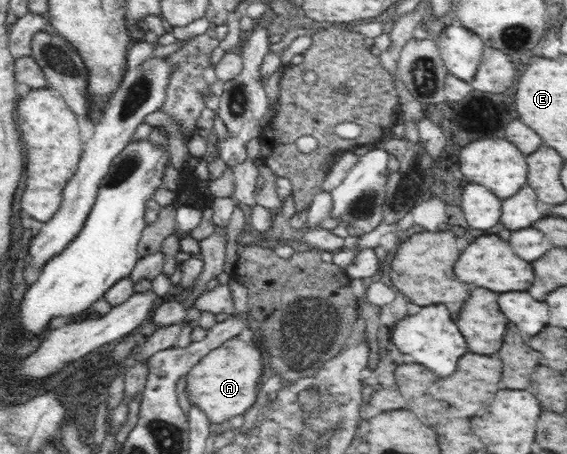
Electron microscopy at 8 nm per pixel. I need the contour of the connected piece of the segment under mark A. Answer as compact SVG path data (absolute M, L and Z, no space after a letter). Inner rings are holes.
M238 337L217 347L186 373L185 391L188 401L198 407L208 417L210 423L217 423L217 425L231 417L244 415L255 403L258 392L255 389L259 385L258 381L262 373L260 353L253 341L245 343Z

